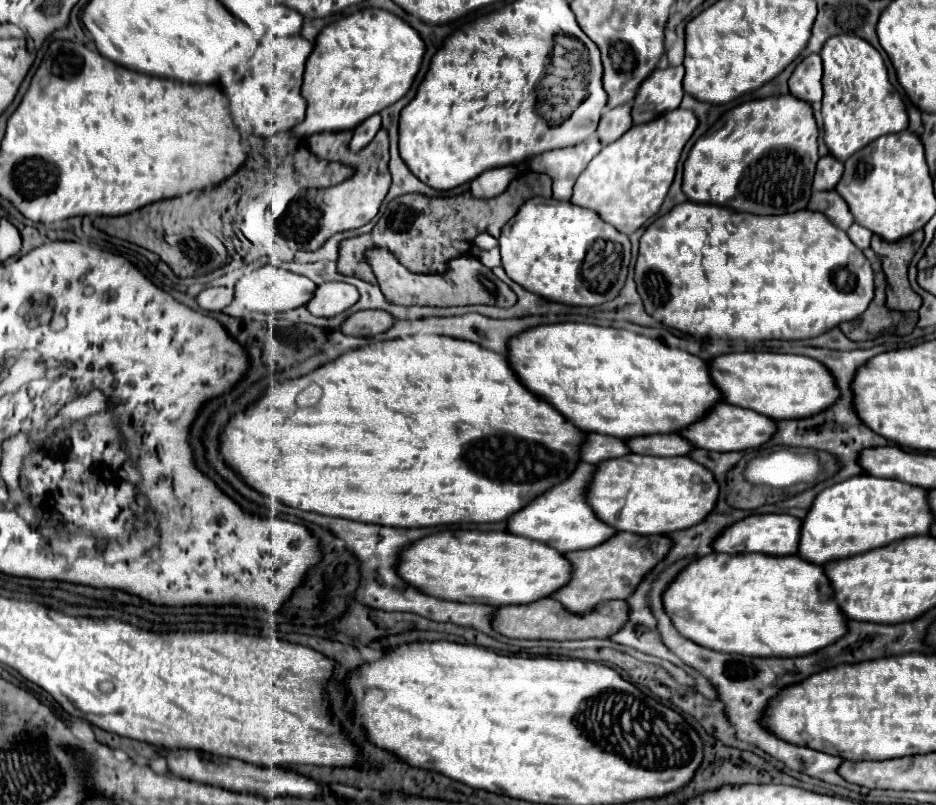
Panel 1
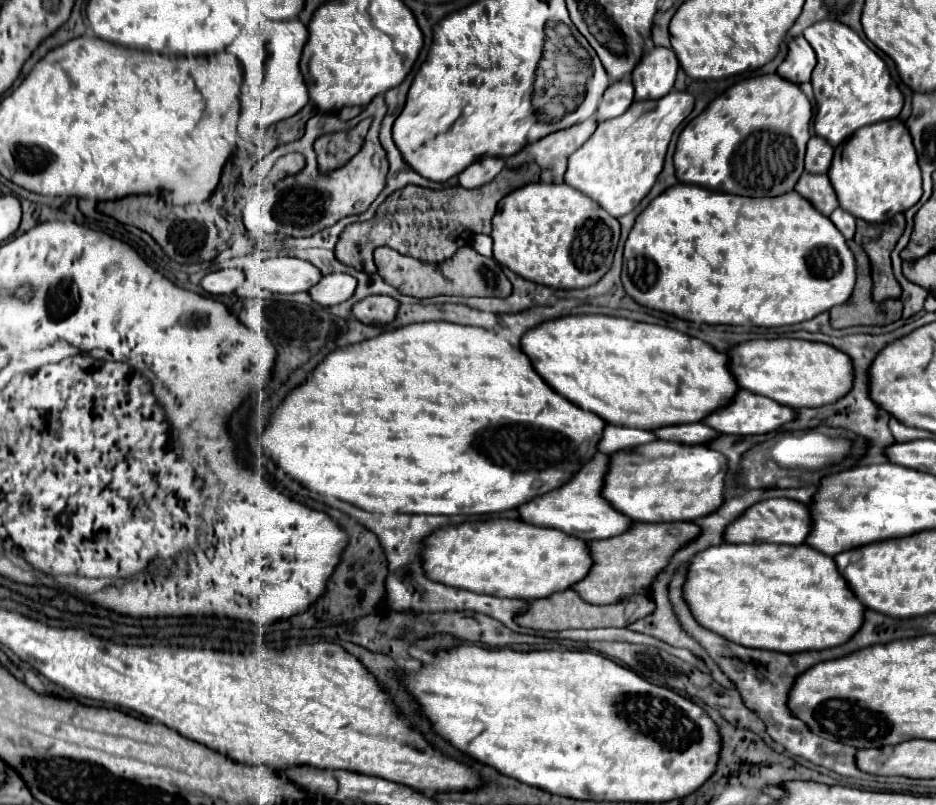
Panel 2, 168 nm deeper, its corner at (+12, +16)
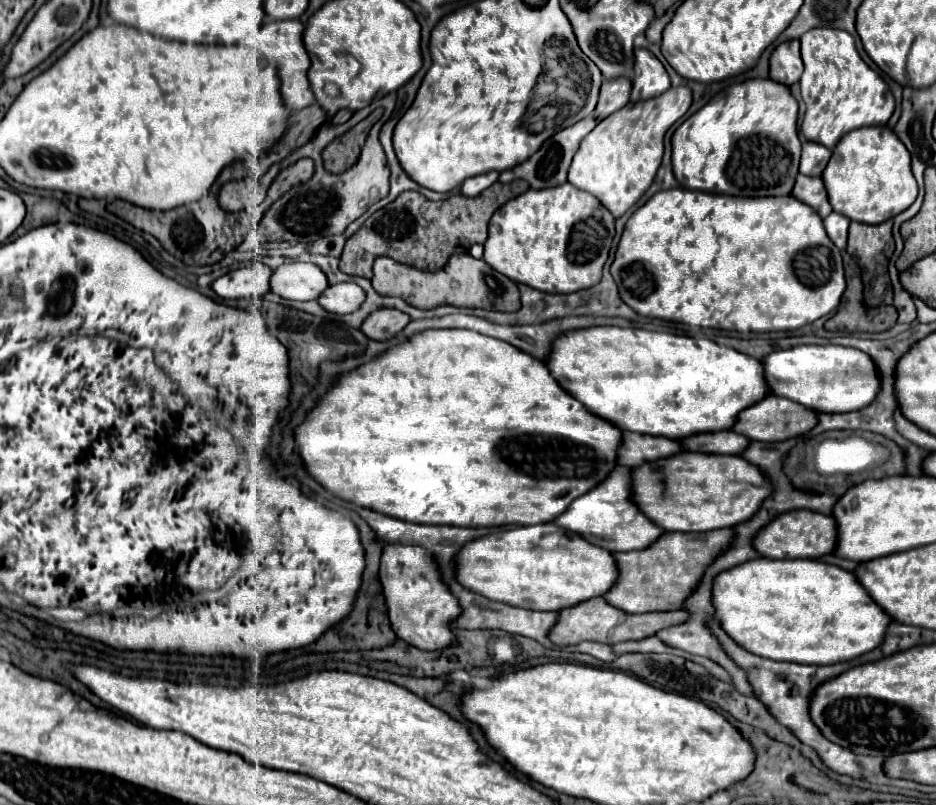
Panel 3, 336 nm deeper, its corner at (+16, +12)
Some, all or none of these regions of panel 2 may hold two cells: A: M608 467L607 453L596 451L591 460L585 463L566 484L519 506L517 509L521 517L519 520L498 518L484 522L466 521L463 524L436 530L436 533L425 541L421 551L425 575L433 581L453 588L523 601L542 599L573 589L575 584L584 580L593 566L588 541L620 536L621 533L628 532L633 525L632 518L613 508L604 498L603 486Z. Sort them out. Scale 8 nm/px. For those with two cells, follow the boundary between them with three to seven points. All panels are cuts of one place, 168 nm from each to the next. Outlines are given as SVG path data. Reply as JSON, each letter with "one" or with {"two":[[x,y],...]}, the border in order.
{"A":{"two":[[521,519],[535,525],[561,529],[587,541]]}}

